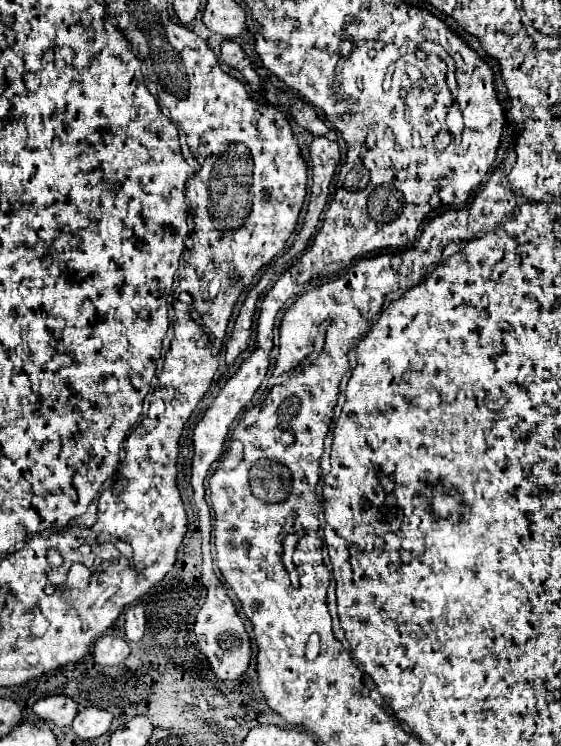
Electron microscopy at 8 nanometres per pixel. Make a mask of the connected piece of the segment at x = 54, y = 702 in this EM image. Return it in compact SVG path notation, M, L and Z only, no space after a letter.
M52 695L52 697L38 701L34 705L34 713L44 721L50 721L58 727L66 727L74 721L78 713L78 705L65 695L58 695L58 697Z

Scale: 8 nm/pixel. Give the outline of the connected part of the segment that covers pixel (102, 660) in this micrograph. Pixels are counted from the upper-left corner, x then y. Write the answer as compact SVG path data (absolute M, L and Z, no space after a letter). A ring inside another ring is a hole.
M102 635L94 643L94 663L96 665L120 665L130 655L130 647L122 637Z

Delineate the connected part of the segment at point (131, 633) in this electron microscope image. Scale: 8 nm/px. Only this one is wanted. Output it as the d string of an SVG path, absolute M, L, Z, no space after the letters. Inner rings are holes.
M132 605L124 611L126 617L126 637L130 641L140 641L144 635L146 627L146 617L144 617L144 607L142 605Z

